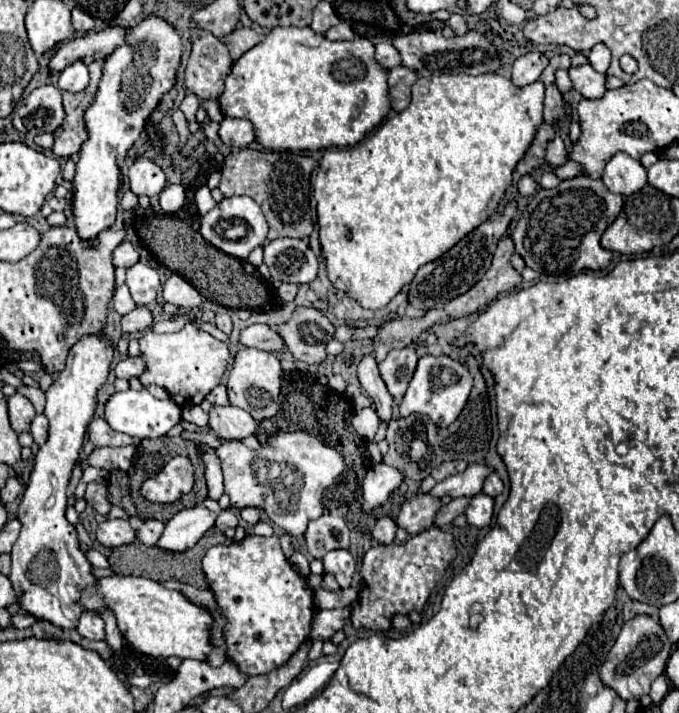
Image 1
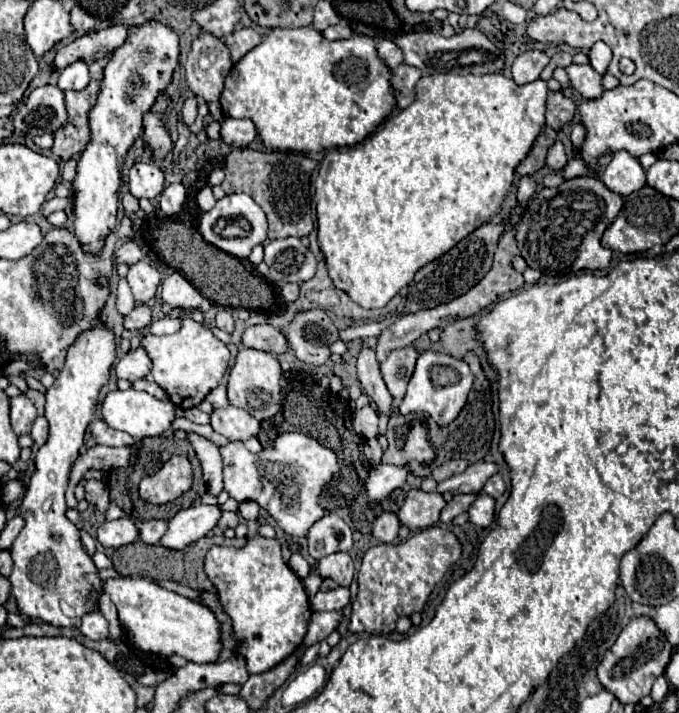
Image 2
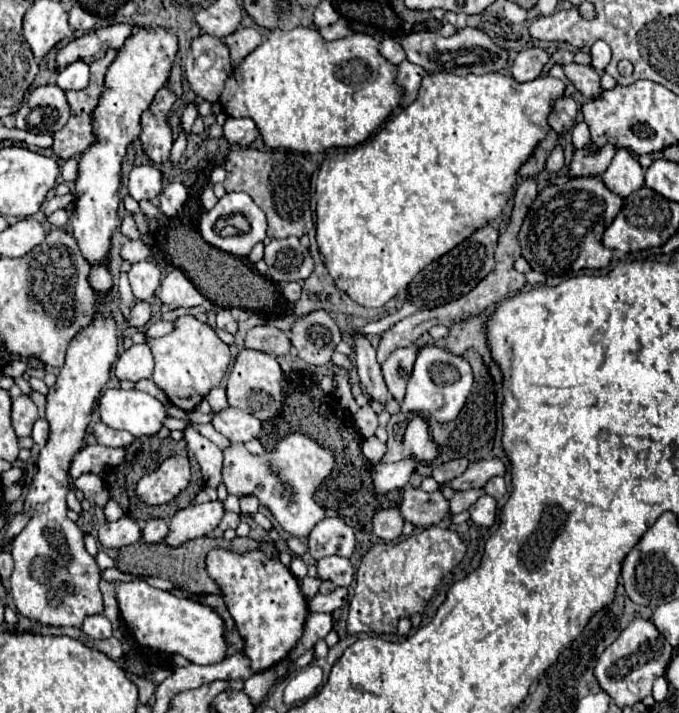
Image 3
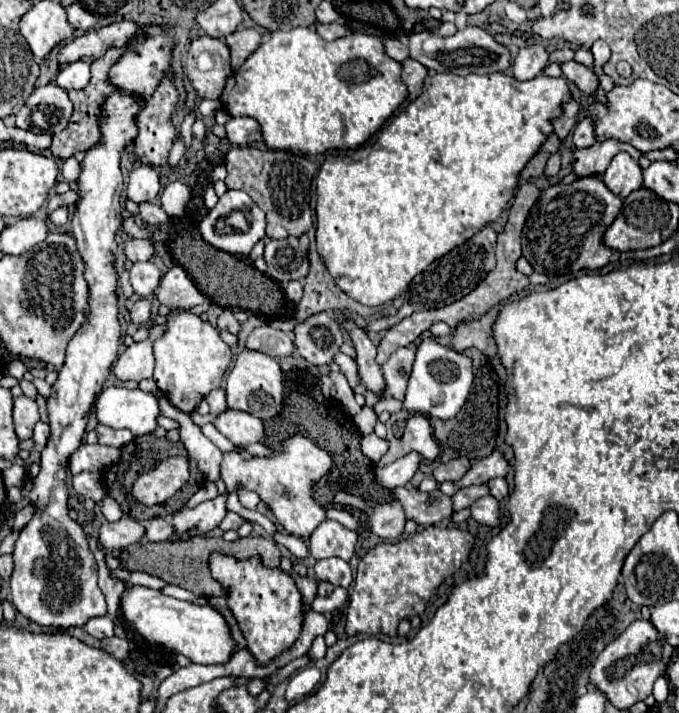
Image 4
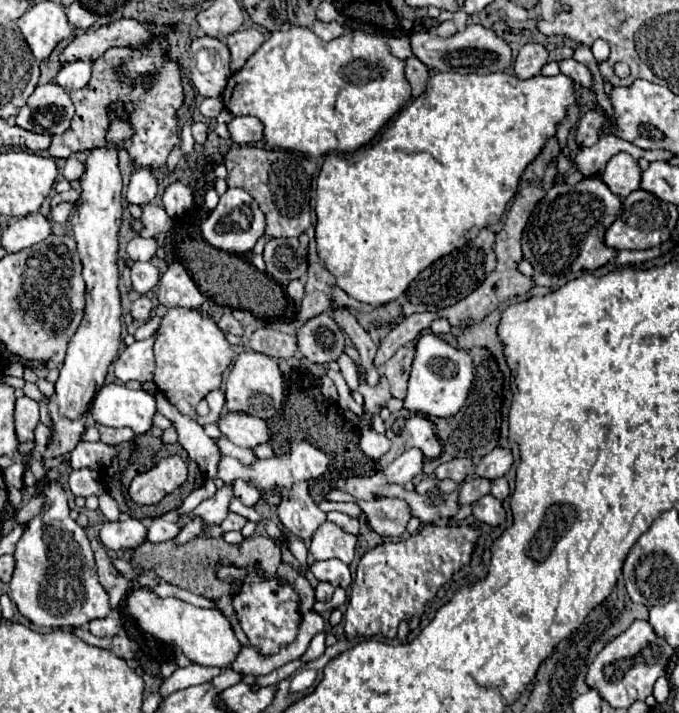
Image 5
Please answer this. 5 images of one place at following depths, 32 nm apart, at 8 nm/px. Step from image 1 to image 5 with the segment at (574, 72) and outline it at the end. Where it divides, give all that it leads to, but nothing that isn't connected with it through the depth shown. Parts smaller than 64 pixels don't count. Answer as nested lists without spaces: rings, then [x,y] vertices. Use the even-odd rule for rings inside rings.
[[[562,60],[560,62],[560,70],[564,76],[568,76],[570,80],[574,80],[576,84],[580,84],[582,88],[594,88],[594,78],[592,78],[592,72],[576,62],[576,60]]]

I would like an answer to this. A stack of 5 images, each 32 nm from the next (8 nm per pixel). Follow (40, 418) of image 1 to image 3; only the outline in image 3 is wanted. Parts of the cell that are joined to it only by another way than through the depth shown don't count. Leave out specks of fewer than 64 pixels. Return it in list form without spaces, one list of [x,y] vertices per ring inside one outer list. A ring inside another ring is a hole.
[[[38,418],[36,424],[34,424],[34,430],[32,430],[32,438],[38,446],[44,446],[46,440],[48,440],[48,422],[44,418]]]

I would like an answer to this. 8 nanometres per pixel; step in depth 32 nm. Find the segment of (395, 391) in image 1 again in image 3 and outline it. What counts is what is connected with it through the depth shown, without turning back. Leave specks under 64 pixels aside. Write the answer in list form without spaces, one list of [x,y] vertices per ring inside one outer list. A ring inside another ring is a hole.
[[[414,344],[406,346],[406,348],[398,348],[394,350],[388,360],[382,364],[382,376],[386,380],[386,386],[390,390],[390,394],[394,396],[394,400],[402,402],[404,394],[406,394],[406,384],[412,376],[412,368],[418,356],[418,348]]]

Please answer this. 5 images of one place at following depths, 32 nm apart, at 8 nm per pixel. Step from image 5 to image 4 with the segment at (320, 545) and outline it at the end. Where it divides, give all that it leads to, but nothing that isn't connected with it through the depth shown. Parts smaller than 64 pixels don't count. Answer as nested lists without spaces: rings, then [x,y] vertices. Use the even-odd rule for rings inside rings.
[[[324,520],[316,526],[316,530],[310,536],[308,550],[316,560],[328,558],[328,556],[340,556],[344,560],[350,560],[356,546],[356,532],[344,528],[336,520]]]

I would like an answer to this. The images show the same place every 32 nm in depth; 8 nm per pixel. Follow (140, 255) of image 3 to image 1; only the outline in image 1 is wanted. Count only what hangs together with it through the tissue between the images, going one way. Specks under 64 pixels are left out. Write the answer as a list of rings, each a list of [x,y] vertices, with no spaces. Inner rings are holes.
[[[122,242],[114,252],[112,252],[112,264],[114,268],[130,268],[140,260],[140,252],[136,250],[134,244],[130,242]]]

